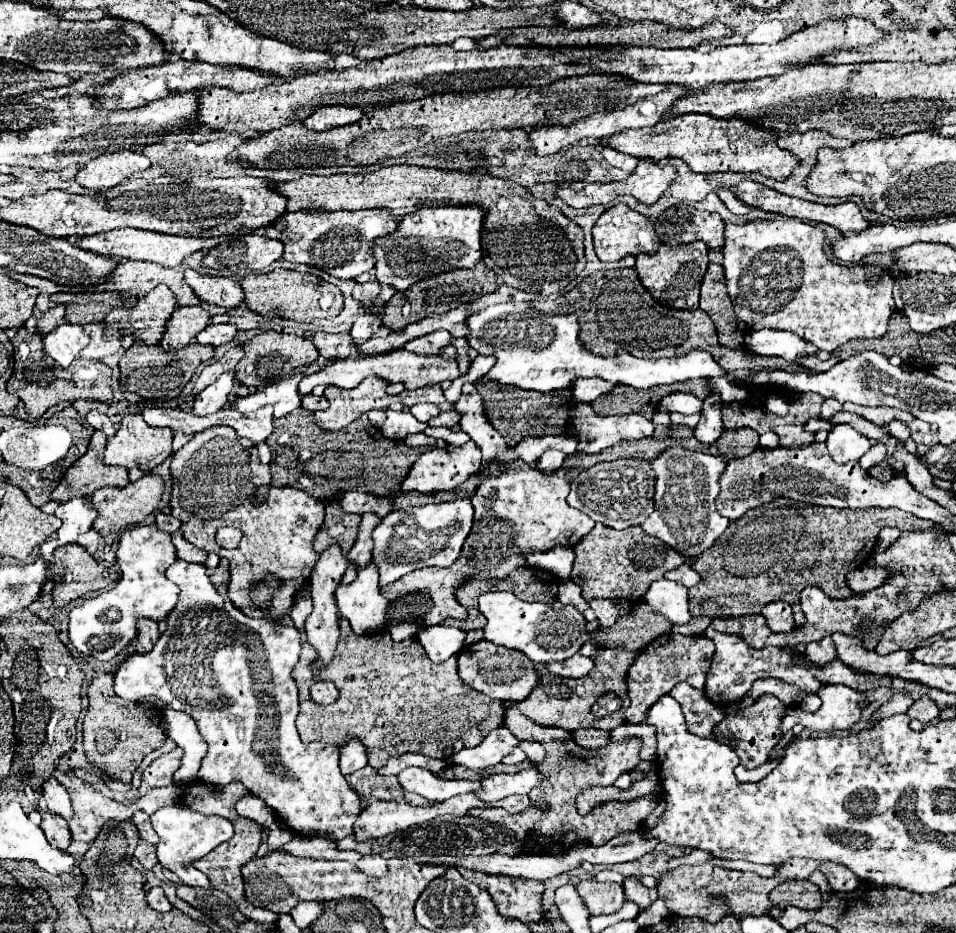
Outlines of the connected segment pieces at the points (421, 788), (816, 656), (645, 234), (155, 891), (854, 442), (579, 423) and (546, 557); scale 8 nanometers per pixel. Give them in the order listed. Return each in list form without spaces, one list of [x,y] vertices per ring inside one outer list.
[[[404,768],[402,772],[398,772],[398,784],[406,792],[416,792],[424,796],[428,802],[444,802],[452,796],[476,792],[480,788],[480,782],[444,780],[434,776],[430,770],[422,770],[422,768]]]
[[[824,636],[820,642],[810,642],[806,644],[806,658],[816,664],[818,668],[826,666],[828,662],[832,662],[836,658],[836,648],[830,636]]]
[[[616,204],[612,208],[608,208],[600,218],[598,224],[592,228],[594,234],[594,248],[596,254],[602,262],[616,262],[630,256],[638,256],[638,254],[656,254],[660,240],[654,232],[654,226],[648,218],[644,218],[642,214],[630,210],[626,204]]]
[[[154,886],[154,888],[148,890],[146,902],[148,902],[148,906],[150,906],[152,910],[156,910],[156,912],[170,912],[170,910],[172,910],[172,904],[170,904],[168,898],[164,896],[164,890],[158,888],[158,886]]]
[[[836,424],[834,430],[828,434],[826,446],[828,446],[828,452],[834,462],[846,464],[852,460],[860,460],[868,452],[870,440],[866,436],[858,434],[848,424]]]
[[[576,398],[570,400],[568,404],[568,422],[566,422],[566,436],[578,440],[578,452],[584,454],[598,454],[622,440],[626,442],[636,442],[640,438],[648,438],[654,432],[654,424],[646,420],[642,414],[630,414],[630,416],[608,416],[602,418],[598,416],[590,404],[580,402]]]
[[[556,546],[552,550],[546,552],[528,552],[526,554],[526,562],[530,566],[548,570],[550,574],[562,578],[562,580],[570,580],[570,572],[572,572],[572,564],[574,564],[574,550],[572,548],[564,548],[564,546]]]

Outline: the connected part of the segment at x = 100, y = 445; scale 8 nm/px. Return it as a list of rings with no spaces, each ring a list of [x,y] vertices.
[[[94,432],[88,452],[66,470],[60,484],[52,490],[50,500],[64,504],[74,496],[90,496],[94,494],[94,490],[102,486],[124,488],[128,484],[128,470],[104,466],[102,464],[104,450],[106,450],[106,436],[102,436],[102,432]]]

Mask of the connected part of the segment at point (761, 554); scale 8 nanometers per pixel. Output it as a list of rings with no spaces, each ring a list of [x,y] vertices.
[[[778,498],[770,504],[758,506],[746,512],[742,518],[732,522],[728,530],[696,558],[690,566],[700,572],[702,580],[698,586],[688,588],[688,602],[690,614],[708,614],[708,616],[744,616],[744,614],[760,614],[764,604],[770,600],[786,600],[794,608],[794,622],[796,628],[806,622],[806,616],[800,610],[800,592],[806,586],[818,586],[830,598],[846,598],[852,596],[850,588],[846,588],[846,572],[864,566],[874,552],[874,544],[878,540],[878,532],[886,526],[898,528],[902,532],[922,532],[932,530],[934,524],[916,516],[910,516],[897,508],[867,508],[852,510],[850,508],[824,508],[824,506],[810,506],[798,504],[794,500]]]

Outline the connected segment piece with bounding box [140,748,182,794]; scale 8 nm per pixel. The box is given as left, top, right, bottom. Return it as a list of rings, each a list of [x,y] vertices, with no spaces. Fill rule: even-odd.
[[[176,748],[168,754],[162,754],[160,758],[156,758],[144,772],[142,772],[142,786],[140,786],[140,794],[146,794],[152,788],[160,788],[160,786],[168,786],[174,782],[174,772],[178,770],[182,758],[182,750]]]

